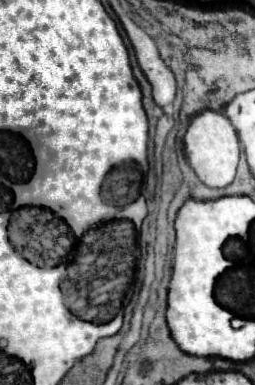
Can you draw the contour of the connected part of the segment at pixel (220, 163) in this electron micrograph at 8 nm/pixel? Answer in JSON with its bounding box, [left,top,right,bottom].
[183,110,239,188]

